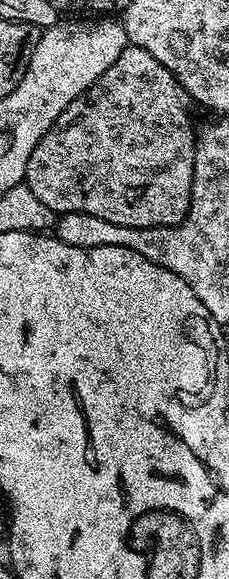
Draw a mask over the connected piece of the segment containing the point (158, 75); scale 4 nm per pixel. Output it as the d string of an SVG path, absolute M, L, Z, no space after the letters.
M128 45L121 53L121 57L117 57L117 61L113 65L109 65L109 69L105 69L105 73L101 73L101 77L97 77L97 81L89 90L82 91L68 105L65 113L61 113L61 117L57 117L57 121L53 121L53 125L45 133L45 137L41 137L41 141L37 141L37 149L33 149L33 153L29 157L25 186L33 189L37 201L41 201L41 205L45 205L56 213L65 215L89 213L89 217L101 217L101 221L113 221L113 225L125 225L126 227L175 227L183 221L191 204L197 140L197 123L191 120L191 111L187 108L189 105L192 106L192 103L193 100L187 94L187 90L175 80L175 74L169 69L165 69L165 65L161 65L161 61L157 61L157 57L153 57L153 53L134 45Z

